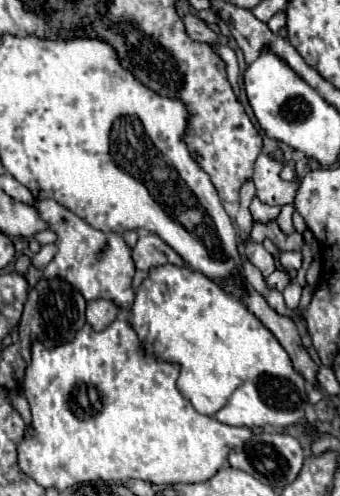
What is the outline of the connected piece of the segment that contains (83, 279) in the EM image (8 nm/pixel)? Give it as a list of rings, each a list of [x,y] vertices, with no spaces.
[[[38,200],[34,206],[42,214],[42,218],[50,222],[50,230],[58,234],[58,254],[44,268],[44,276],[66,278],[74,288],[82,292],[86,300],[114,298],[114,302],[122,302],[122,308],[128,312],[130,302],[134,300],[132,276],[136,270],[134,262],[130,262],[130,248],[124,238],[114,232],[100,232],[92,228],[56,200]]]

